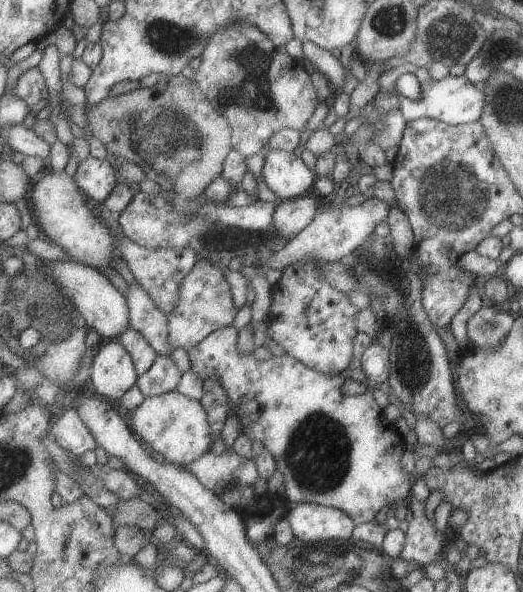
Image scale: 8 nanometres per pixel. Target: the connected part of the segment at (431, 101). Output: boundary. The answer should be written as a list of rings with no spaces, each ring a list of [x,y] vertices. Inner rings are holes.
[[[411,63],[402,64],[389,72],[382,72],[376,79],[378,89],[388,91],[395,95],[399,101],[399,110],[403,118],[409,122],[418,118],[430,118],[448,125],[465,124],[475,122],[481,116],[485,95],[480,86],[470,83],[466,77],[446,76],[438,81],[434,81],[429,76],[427,68],[419,68]],[[404,74],[412,74],[417,77],[420,89],[422,90],[421,98],[418,101],[412,101],[404,98],[395,91],[395,81],[397,77]]]

